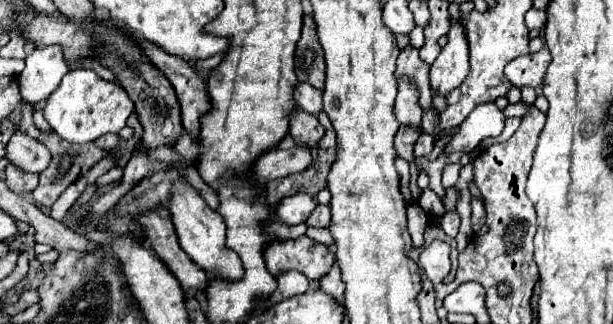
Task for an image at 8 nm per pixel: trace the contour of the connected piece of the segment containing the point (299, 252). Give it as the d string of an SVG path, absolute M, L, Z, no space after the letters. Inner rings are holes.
M307 236L297 240L275 240L267 244L263 256L267 270L273 276L285 270L299 270L309 280L319 280L333 264L333 254L329 248L325 244L315 244Z

